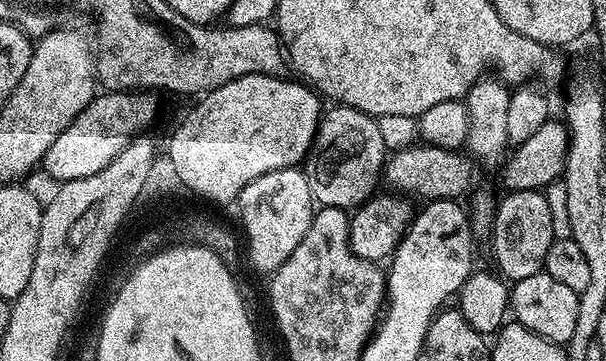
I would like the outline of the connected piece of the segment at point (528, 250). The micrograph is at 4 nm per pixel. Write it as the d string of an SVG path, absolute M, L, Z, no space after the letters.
M510 191L498 202L497 212L493 218L493 259L497 262L496 270L506 280L516 281L523 277L531 277L539 273L545 266L547 249L553 244L553 222L551 221L551 209L547 209L547 201L541 191Z

